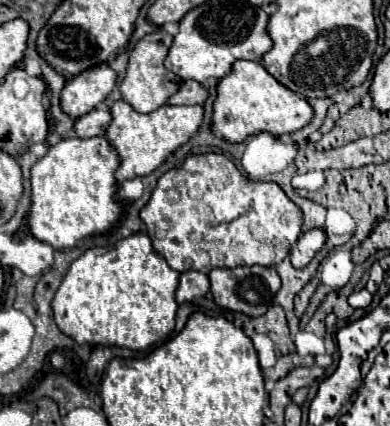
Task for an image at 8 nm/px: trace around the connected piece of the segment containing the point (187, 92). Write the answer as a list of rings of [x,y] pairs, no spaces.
[[[186,80],[178,88],[178,92],[168,98],[166,104],[202,104],[206,96],[208,96],[206,88],[202,88],[196,80]]]

